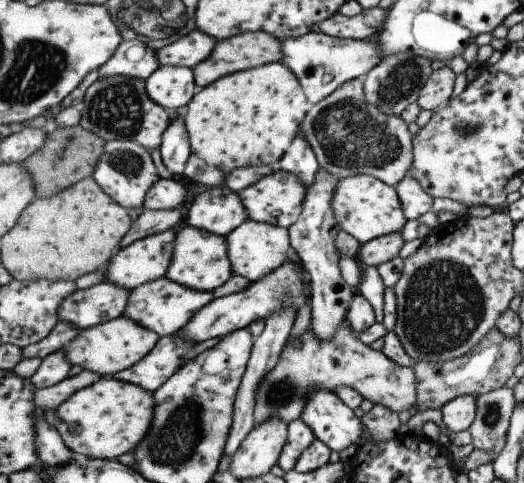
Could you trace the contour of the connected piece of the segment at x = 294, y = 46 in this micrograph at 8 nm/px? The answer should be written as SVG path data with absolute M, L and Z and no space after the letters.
M312 31L305 36L289 38L282 42L285 52L283 63L297 74L302 93L307 94L309 101L314 105L330 96L345 82L364 79L383 61L383 50L378 37L362 40L337 39L329 34Z

